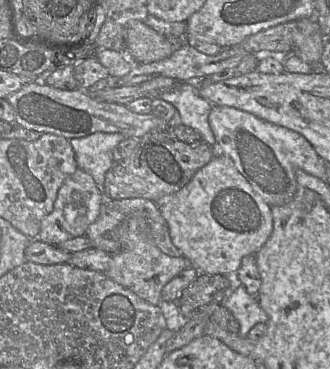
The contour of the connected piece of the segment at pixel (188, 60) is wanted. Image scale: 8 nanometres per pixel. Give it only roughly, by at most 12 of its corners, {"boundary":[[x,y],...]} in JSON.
{"boundary":[[187,43],[172,55],[134,64],[117,87],[157,76],[200,81],[235,66],[250,53],[241,47],[206,55]]}

